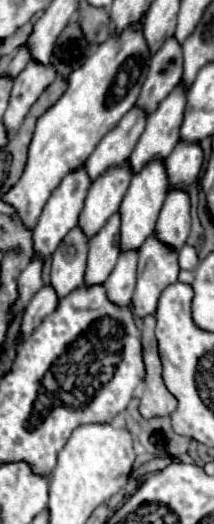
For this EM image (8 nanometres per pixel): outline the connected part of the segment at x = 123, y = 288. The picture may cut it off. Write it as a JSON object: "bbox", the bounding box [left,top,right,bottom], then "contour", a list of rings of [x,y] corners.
{"bbox":[104,250,138,306],"contour":[[[136,250],[120,252],[120,258],[112,274],[108,276],[108,282],[104,282],[108,298],[118,306],[128,306],[132,300],[136,286],[136,262],[138,262]]]}

